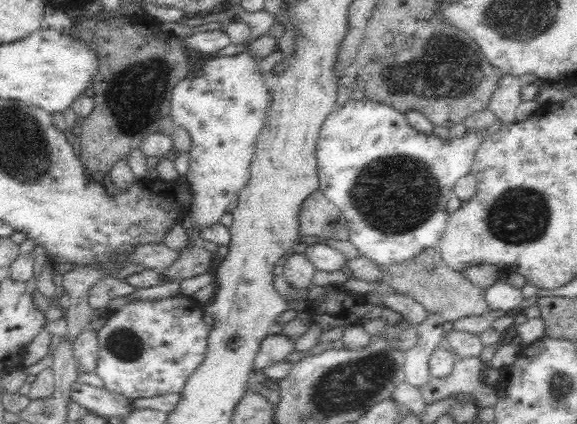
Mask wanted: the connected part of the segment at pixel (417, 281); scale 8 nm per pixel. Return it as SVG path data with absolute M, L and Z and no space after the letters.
M436 246L427 247L403 263L395 265L378 265L381 268L381 281L387 283L395 291L408 295L421 303L430 313L438 313L443 321L455 321L461 317L481 315L491 311L485 300L485 288L476 286L461 272L451 269L442 258Z

